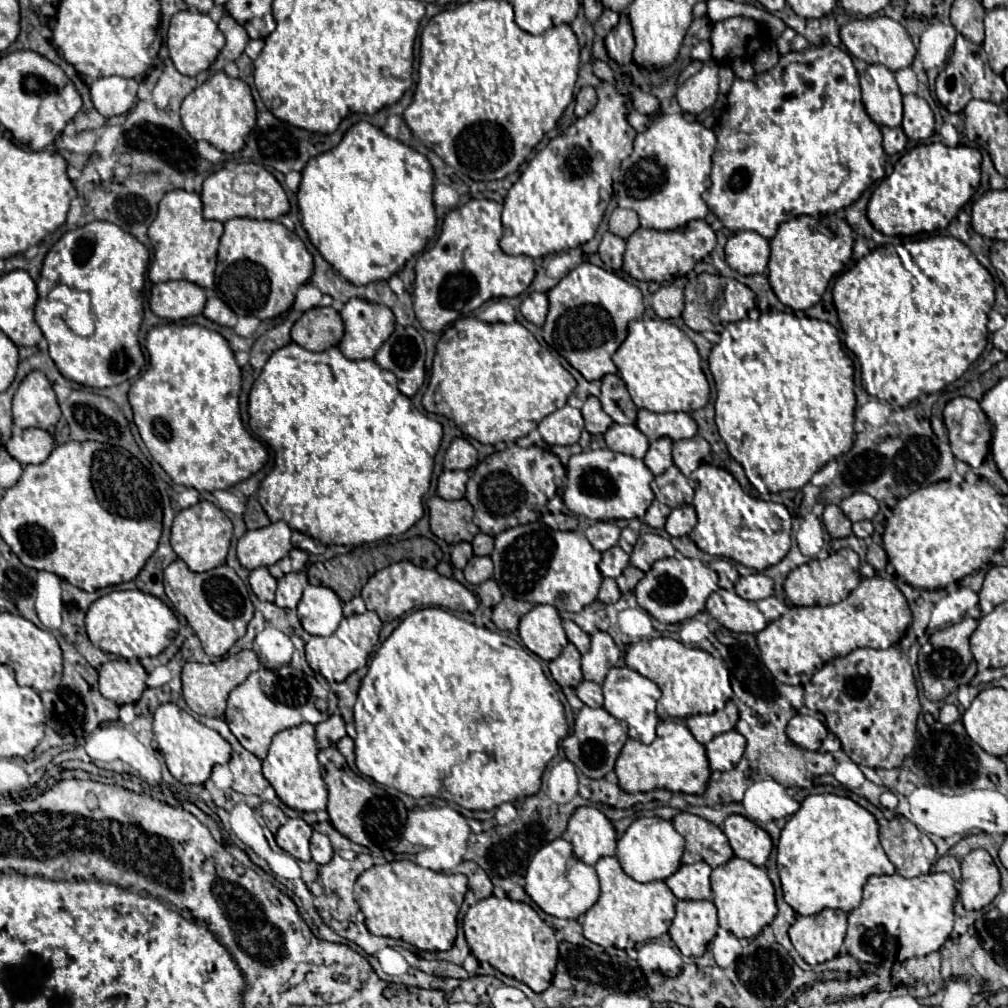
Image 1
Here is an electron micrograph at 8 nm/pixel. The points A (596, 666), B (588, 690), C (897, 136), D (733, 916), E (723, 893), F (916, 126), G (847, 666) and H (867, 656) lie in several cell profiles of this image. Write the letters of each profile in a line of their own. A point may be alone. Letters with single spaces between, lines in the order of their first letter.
A
B
C
D E
F
G H

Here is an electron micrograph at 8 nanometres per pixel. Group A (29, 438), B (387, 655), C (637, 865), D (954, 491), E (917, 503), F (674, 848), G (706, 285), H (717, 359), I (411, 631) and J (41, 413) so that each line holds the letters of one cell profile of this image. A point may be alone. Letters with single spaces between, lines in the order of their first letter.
A
B I
C F
D E
G
H
J

